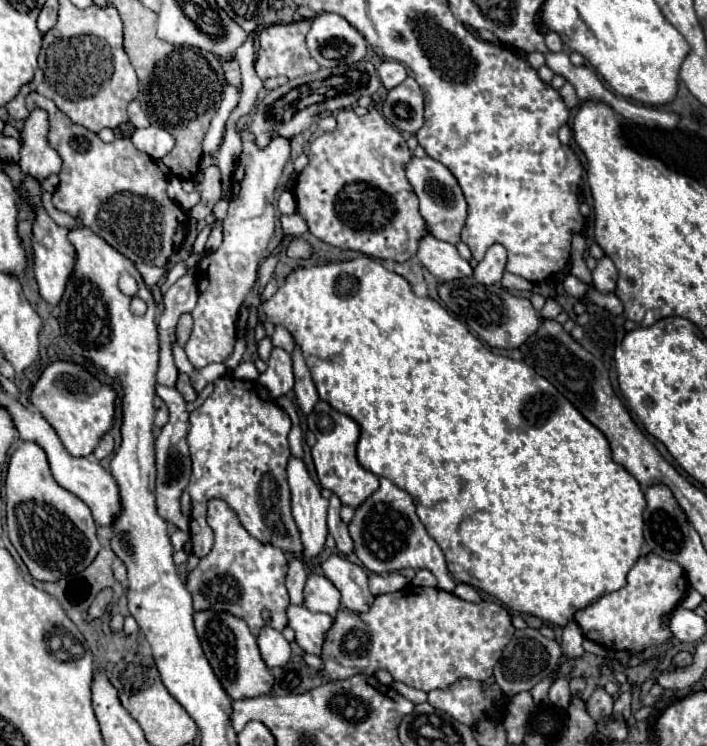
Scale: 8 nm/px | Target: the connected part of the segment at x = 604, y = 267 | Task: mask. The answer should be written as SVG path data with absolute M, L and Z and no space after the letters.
M603 257L597 261L597 267L593 269L593 287L601 293L615 291L617 285L617 267L609 257Z

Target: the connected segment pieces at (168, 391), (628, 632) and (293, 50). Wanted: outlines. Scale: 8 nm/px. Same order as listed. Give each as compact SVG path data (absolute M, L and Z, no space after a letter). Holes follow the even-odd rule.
M157 385L157 395L169 407L169 421L161 429L161 433L155 441L155 449L157 449L157 489L155 489L157 511L165 521L173 523L177 529L189 531L189 519L183 517L181 509L179 509L181 493L189 485L189 477L191 477L191 453L189 453L189 447L187 447L187 431L189 431L189 413L185 409L187 401L183 399L183 395L175 387Z
M657 553L641 557L627 575L627 585L615 593L607 593L589 607L575 613L575 621L581 627L585 639L613 649L641 655L647 647L659 647L673 637L669 619L675 607L687 595L689 581L685 569L677 561L667 561ZM663 617L667 621L663 623Z
M303 19L299 23L289 23L289 25L271 25L265 27L259 35L259 57L255 61L255 71L259 73L259 77L265 81L269 77L277 77L277 75L285 75L289 79L307 75L307 73L315 73L319 69L317 61L309 55L307 45L305 45L305 35L311 27L311 19Z

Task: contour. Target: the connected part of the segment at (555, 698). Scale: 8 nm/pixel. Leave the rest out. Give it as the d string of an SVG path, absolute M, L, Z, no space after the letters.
M559 677L555 679L555 685L551 685L549 689L549 697L551 697L551 705L559 711L567 709L569 701L571 701L571 691L569 691L569 677Z

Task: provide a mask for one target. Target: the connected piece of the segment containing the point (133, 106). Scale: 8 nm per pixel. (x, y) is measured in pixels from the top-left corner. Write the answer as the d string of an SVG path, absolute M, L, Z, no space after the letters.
M131 101L131 103L129 103L129 123L131 123L135 129L141 129L141 127L147 127L147 125L149 125L149 119L147 119L145 111L141 109L139 101Z

